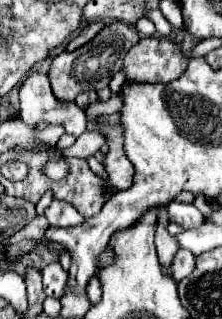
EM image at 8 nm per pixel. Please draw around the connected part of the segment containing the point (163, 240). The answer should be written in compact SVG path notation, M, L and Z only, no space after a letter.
M161 212L159 220L157 220L157 228L155 228L155 248L157 248L157 258L159 258L163 272L171 278L173 276L171 262L173 262L173 256L179 250L179 246L175 246L175 240L173 240L173 236L167 234L165 226L167 226L167 214Z

